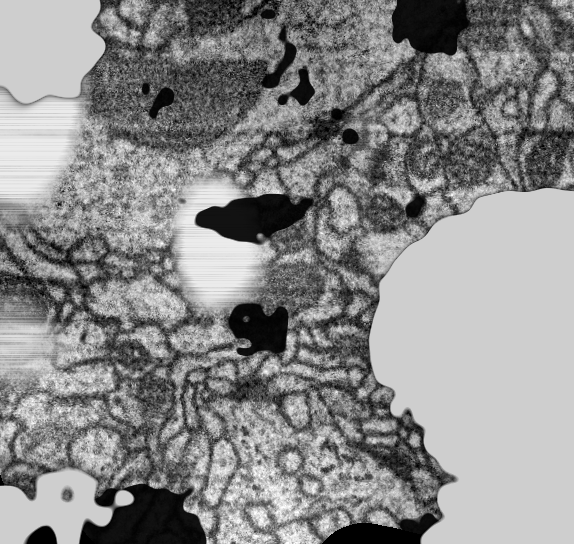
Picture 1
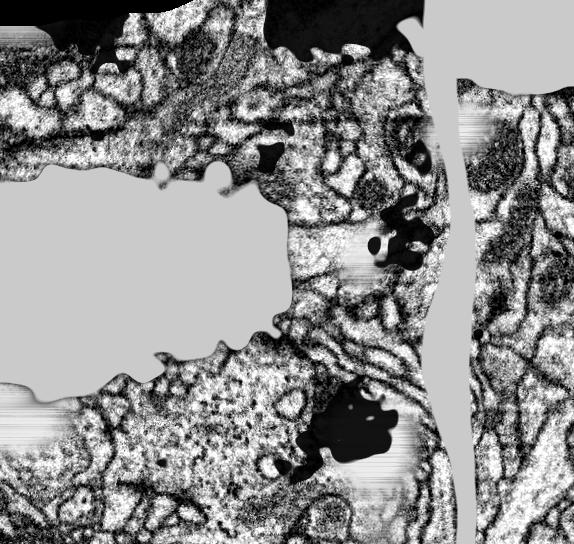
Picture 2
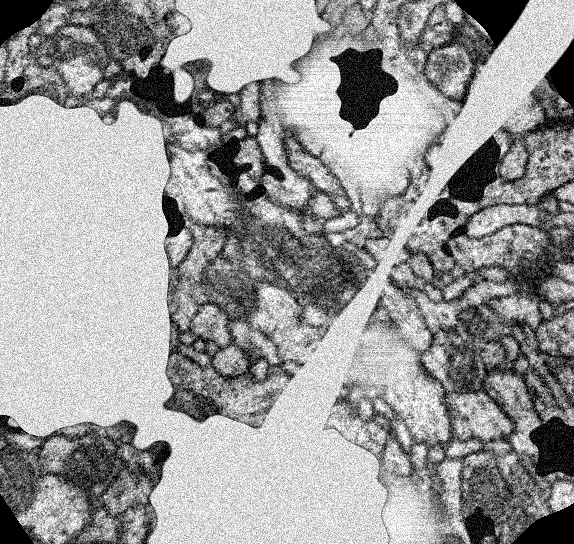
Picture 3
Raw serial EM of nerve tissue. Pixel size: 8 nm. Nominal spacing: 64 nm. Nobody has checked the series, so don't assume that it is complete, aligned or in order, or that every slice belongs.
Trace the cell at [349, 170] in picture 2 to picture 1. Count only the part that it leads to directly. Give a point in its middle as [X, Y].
[345, 215]

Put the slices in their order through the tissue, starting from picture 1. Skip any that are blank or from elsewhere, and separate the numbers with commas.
1, 3, 2

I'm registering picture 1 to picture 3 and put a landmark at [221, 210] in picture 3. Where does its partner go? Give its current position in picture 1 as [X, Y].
[346, 266]

